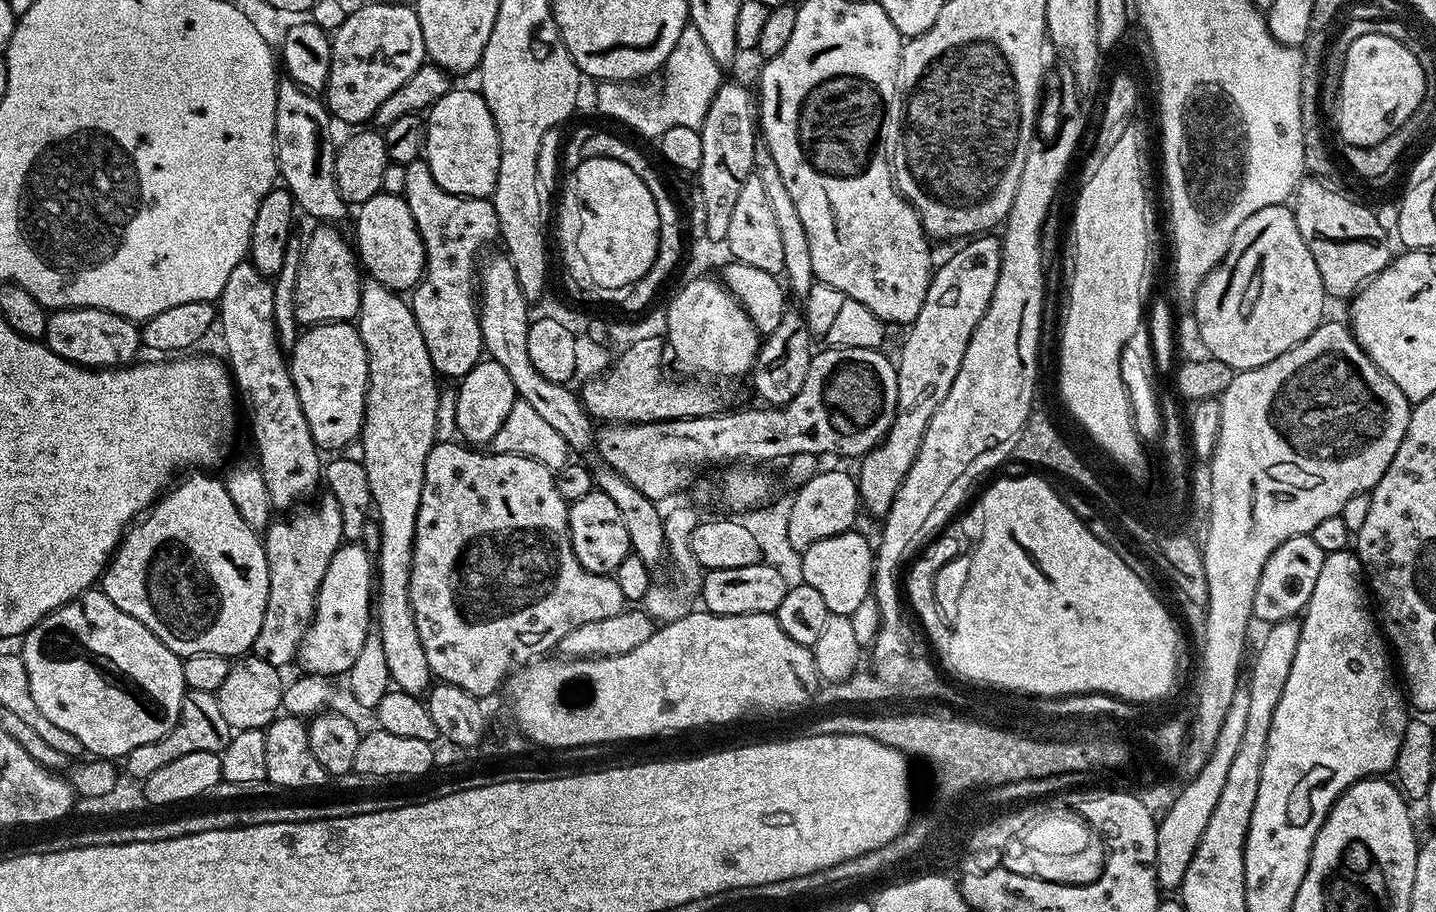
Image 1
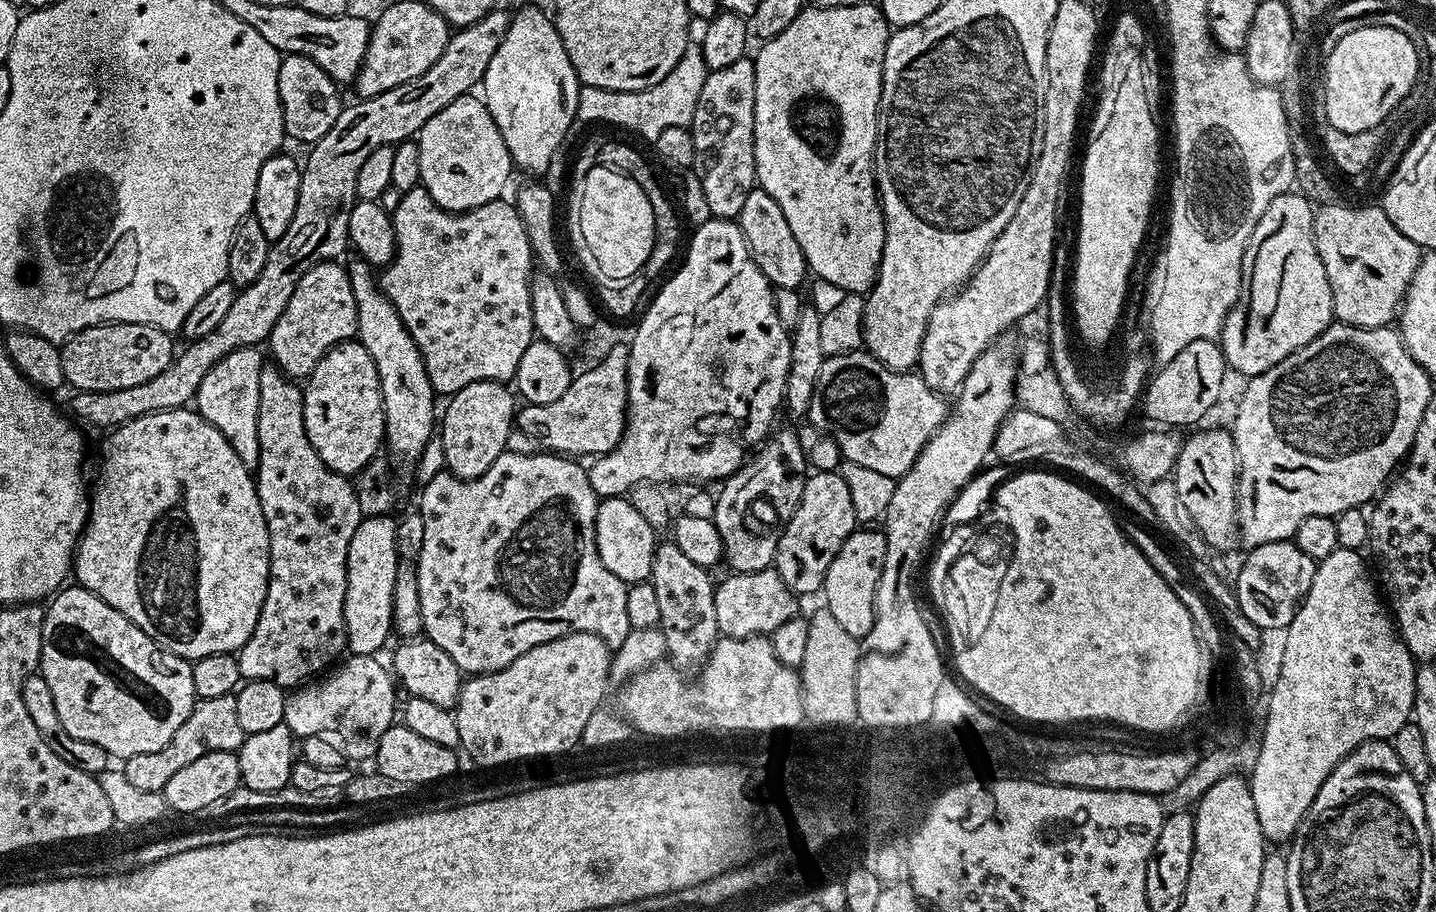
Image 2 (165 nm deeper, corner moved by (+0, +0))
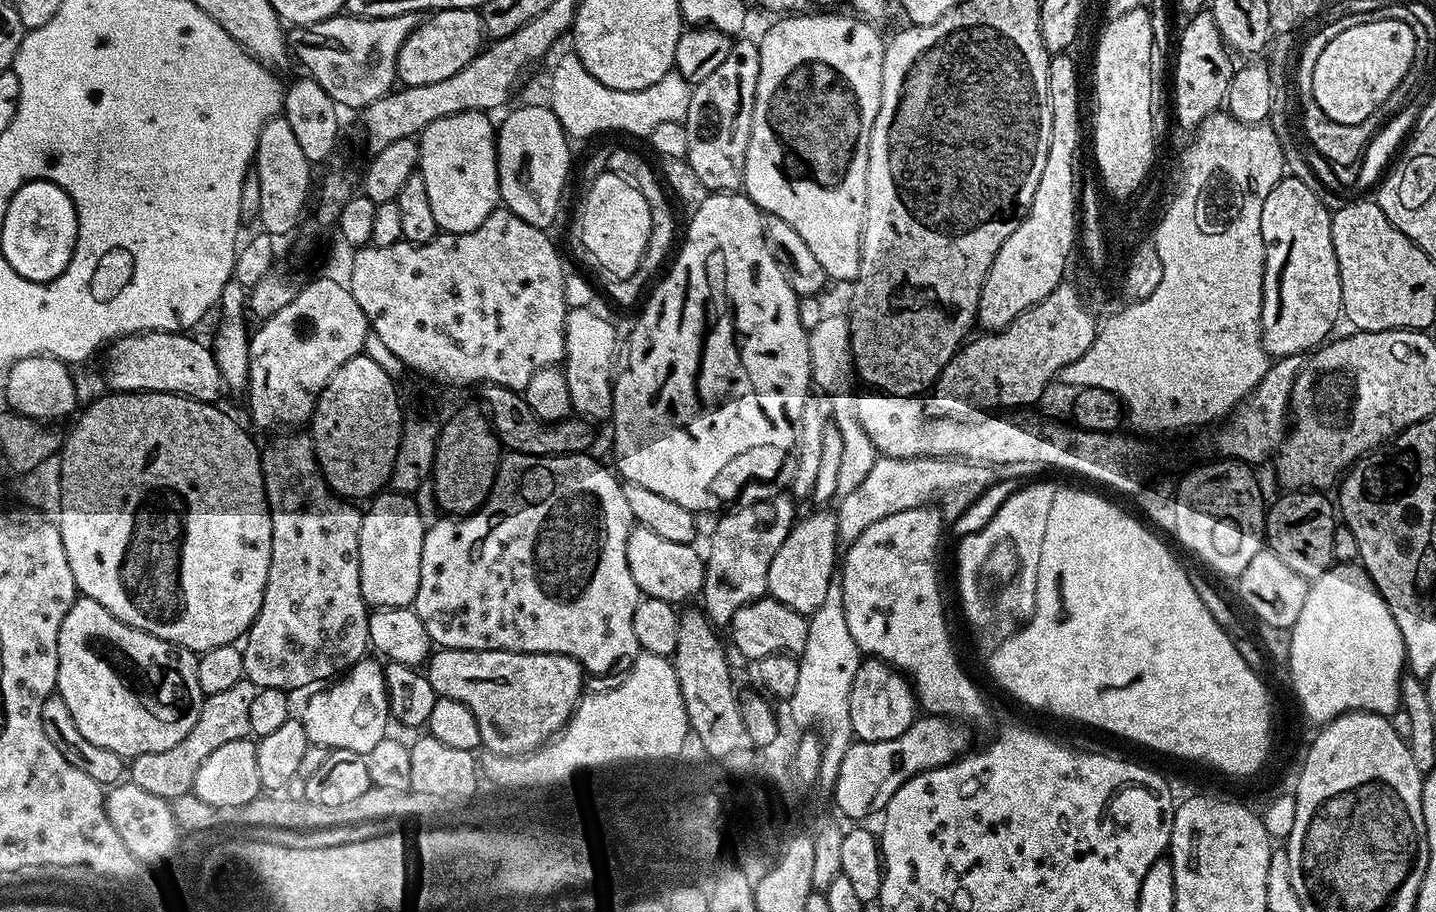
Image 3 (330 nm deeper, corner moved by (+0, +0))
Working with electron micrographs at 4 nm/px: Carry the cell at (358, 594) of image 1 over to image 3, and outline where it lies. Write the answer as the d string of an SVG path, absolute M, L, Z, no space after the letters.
M393 490L377 495L368 506L360 517L358 538L362 598L373 609L415 605L425 529L418 506L411 495Z

